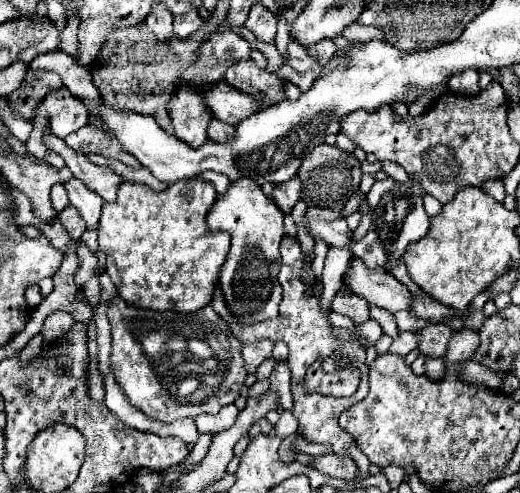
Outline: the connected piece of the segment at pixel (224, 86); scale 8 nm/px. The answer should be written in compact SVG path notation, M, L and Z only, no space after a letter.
M217 82L203 90L203 100L213 114L213 118L229 124L239 124L247 116L257 112L259 98L251 94L241 94L239 90L231 88L227 82Z

